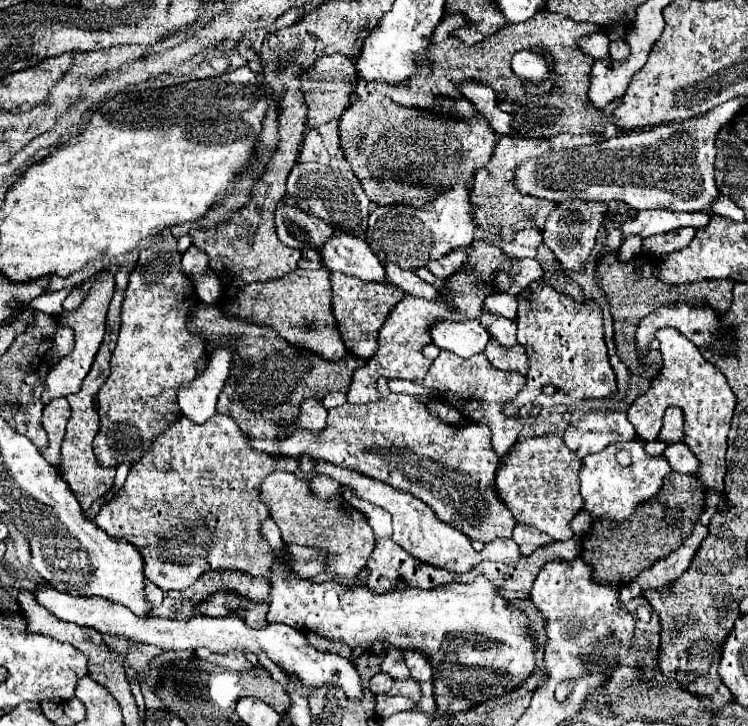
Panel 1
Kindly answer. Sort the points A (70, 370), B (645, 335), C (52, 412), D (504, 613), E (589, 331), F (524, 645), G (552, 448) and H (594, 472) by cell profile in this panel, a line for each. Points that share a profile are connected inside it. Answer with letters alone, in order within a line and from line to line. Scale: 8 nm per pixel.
A
B
C
D F
E
G
H

